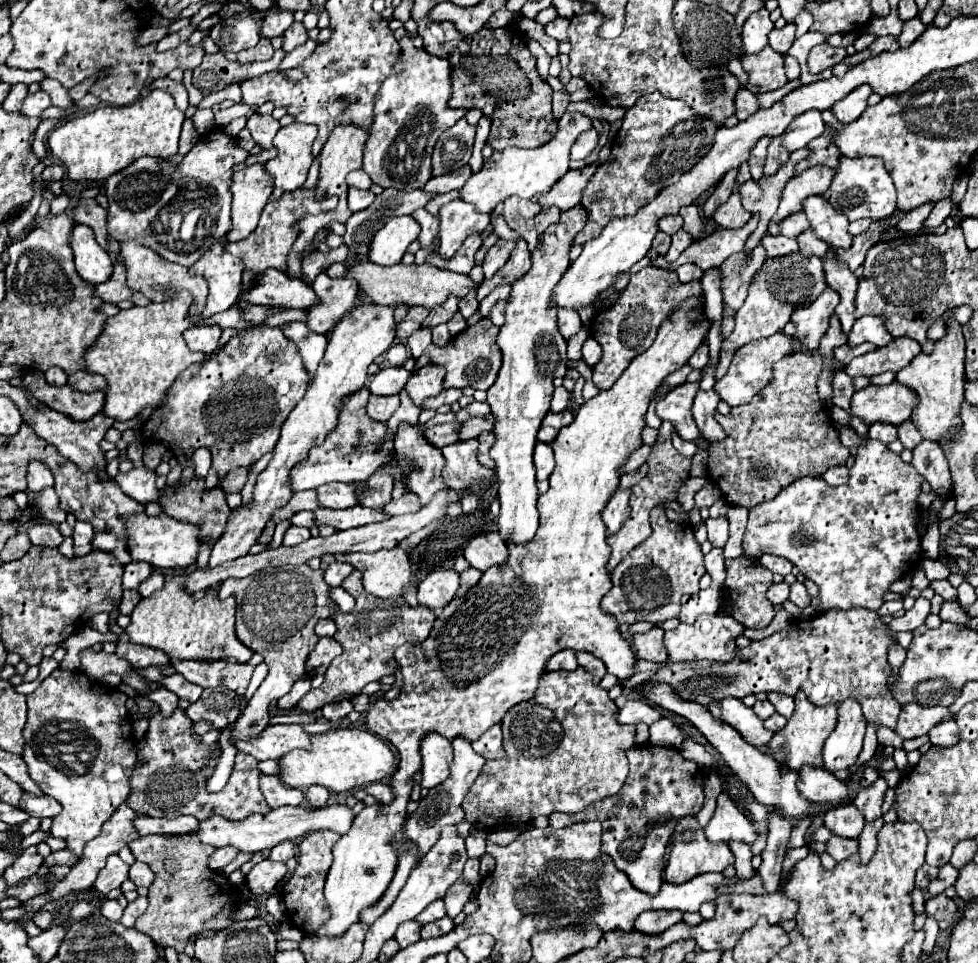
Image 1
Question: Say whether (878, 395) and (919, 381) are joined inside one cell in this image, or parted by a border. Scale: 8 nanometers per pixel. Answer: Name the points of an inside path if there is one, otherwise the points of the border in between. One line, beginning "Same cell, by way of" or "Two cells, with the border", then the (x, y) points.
Two cells, with the border (896, 381), (914, 390), (917, 395), (918, 404), (911, 414), (911, 419)

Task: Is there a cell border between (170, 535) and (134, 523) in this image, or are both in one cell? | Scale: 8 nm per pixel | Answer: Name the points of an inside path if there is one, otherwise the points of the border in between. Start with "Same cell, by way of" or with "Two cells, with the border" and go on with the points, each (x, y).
Same cell, by way of (148, 540)

